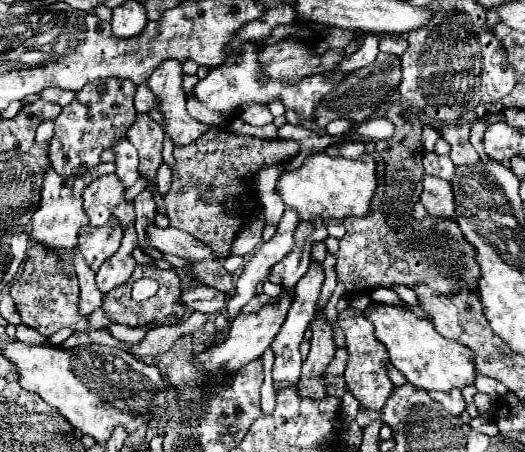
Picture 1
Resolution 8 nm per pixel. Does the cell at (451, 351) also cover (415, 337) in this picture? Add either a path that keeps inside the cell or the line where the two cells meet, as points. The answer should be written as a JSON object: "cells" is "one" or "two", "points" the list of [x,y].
{"cells":"one","points":[[433,346]]}

